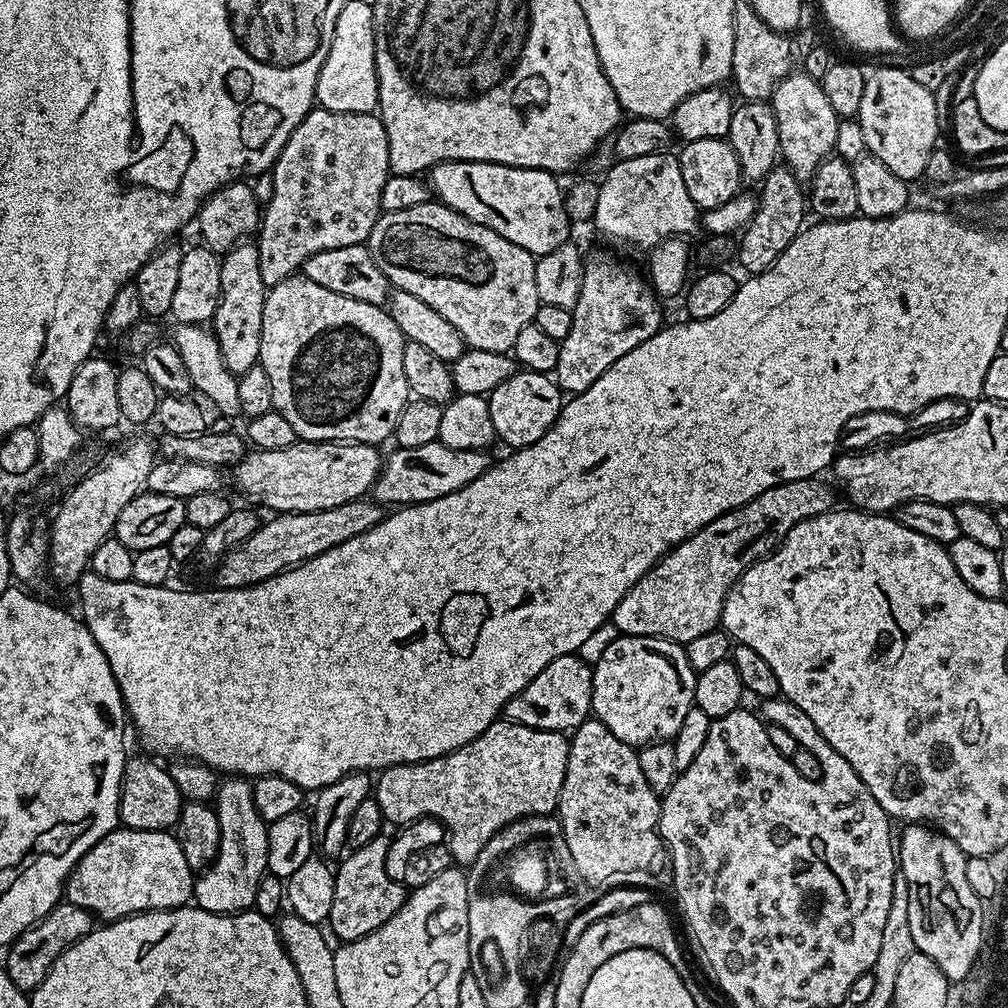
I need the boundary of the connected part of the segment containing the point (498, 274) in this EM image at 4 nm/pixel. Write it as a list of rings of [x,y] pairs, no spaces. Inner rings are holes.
[[[439,202],[410,206],[410,210],[384,212],[376,219],[366,241],[372,261],[382,270],[393,289],[422,298],[426,306],[438,310],[458,334],[462,334],[468,348],[511,353],[522,326],[533,323],[541,302],[538,282],[534,282],[537,257],[522,246],[514,246],[502,234],[473,220],[467,220],[452,208]]]

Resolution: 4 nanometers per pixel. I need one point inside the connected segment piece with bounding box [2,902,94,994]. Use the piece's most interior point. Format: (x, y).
(30, 957)

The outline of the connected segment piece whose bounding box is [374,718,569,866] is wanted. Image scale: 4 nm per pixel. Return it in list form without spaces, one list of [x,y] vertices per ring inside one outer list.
[[[497,718],[492,721],[492,725],[487,728],[478,738],[474,738],[466,746],[462,746],[458,750],[454,750],[445,756],[439,756],[433,760],[423,760],[417,764],[396,764],[394,767],[383,769],[376,778],[374,784],[374,799],[379,804],[379,809],[385,821],[389,824],[396,824],[398,828],[412,824],[418,819],[436,819],[444,824],[446,829],[446,843],[448,849],[452,851],[453,857],[458,858],[459,863],[464,866],[471,866],[478,858],[478,854],[482,854],[482,850],[486,846],[486,842],[490,842],[490,838],[494,838],[499,832],[512,824],[515,820],[523,820],[526,816],[552,816],[560,807],[560,795],[562,794],[562,782],[566,778],[566,762],[568,761],[568,741],[569,737],[563,732],[551,732],[550,730],[538,730],[530,726],[522,726],[521,724],[512,724],[510,721]]]

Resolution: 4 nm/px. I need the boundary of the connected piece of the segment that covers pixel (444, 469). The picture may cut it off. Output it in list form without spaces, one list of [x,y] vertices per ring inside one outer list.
[[[439,440],[426,446],[393,447],[391,451],[389,456],[387,453],[383,457],[380,473],[370,493],[371,499],[381,506],[425,504],[446,494],[454,494],[462,490],[462,486],[470,486],[470,482],[474,482],[478,474],[485,472],[490,463],[487,451],[450,450],[450,446]]]

